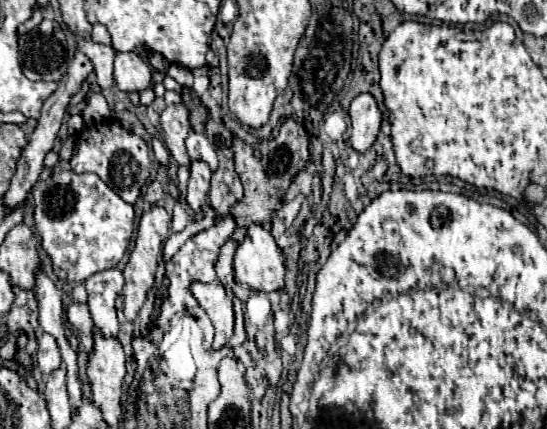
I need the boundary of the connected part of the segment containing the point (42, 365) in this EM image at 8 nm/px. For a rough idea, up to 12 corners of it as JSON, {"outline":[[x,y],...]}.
{"outline":[[49,333],[39,337],[37,363],[49,375],[61,365],[59,345]]}

